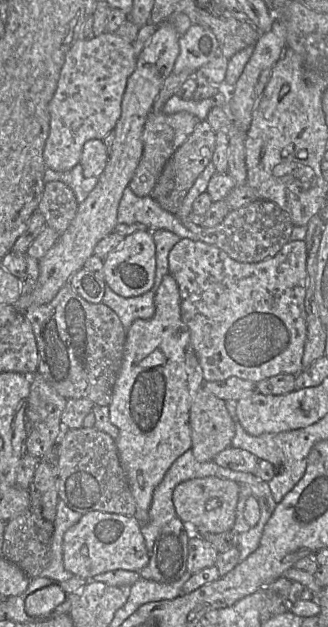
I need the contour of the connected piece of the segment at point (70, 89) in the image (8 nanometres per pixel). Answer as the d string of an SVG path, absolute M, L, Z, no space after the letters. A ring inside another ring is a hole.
M108 31L93 39L78 40L66 54L58 86L49 105L50 131L44 148L48 168L66 172L80 163L83 146L90 139L102 139L113 129L121 116L122 99L129 76L136 68L133 43Z

